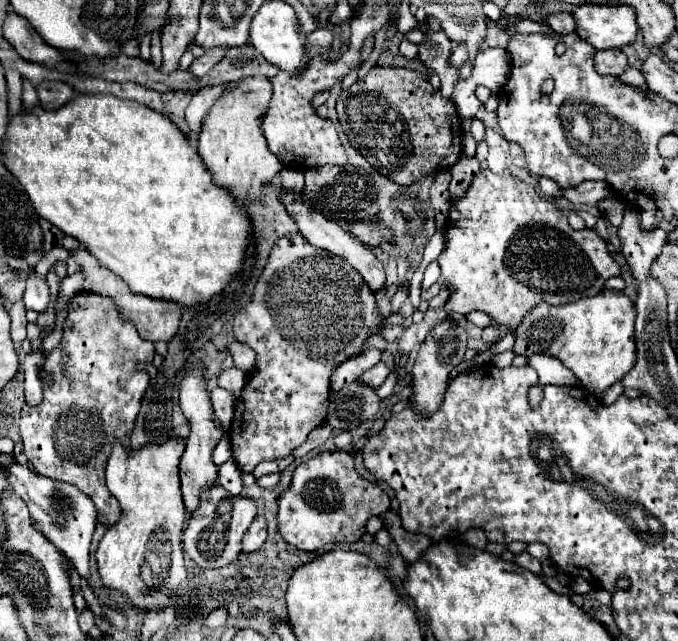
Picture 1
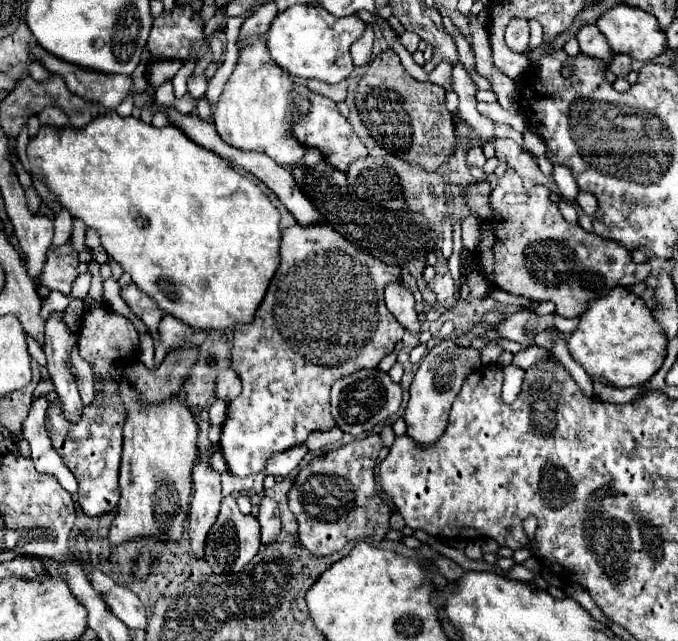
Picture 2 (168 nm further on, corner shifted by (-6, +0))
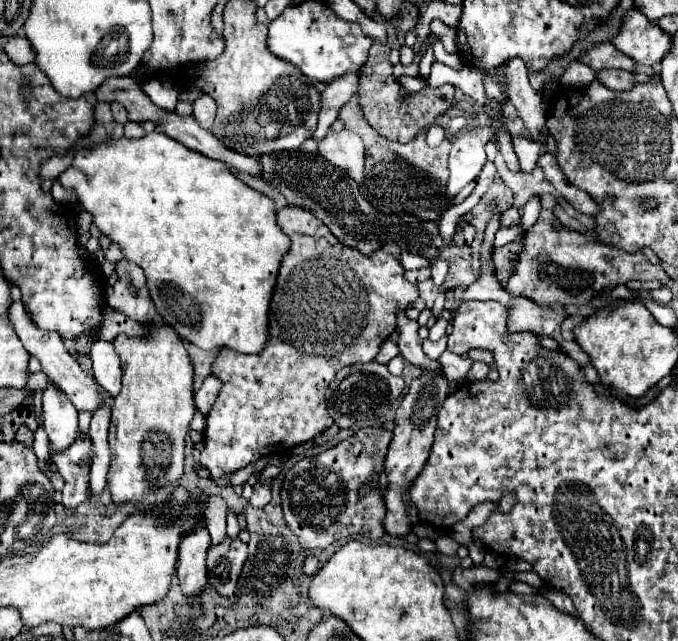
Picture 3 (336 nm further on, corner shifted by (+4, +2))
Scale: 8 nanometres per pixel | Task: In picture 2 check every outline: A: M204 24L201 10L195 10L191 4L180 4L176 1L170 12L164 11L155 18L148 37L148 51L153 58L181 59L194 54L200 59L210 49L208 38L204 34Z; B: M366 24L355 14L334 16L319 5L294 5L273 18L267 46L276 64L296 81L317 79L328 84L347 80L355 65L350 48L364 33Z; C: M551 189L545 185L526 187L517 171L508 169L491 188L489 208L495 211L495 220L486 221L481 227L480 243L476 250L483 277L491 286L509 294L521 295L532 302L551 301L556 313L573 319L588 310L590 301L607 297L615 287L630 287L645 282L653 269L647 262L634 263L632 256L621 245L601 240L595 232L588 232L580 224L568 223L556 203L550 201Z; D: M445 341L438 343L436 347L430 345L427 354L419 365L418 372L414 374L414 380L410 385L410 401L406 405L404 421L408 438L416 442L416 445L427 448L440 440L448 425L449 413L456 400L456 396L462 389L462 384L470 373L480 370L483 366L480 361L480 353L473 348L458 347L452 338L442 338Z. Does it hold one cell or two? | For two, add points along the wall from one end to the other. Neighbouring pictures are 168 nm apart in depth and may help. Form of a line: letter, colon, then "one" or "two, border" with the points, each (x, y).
A: one
B: one
C: one
D: one

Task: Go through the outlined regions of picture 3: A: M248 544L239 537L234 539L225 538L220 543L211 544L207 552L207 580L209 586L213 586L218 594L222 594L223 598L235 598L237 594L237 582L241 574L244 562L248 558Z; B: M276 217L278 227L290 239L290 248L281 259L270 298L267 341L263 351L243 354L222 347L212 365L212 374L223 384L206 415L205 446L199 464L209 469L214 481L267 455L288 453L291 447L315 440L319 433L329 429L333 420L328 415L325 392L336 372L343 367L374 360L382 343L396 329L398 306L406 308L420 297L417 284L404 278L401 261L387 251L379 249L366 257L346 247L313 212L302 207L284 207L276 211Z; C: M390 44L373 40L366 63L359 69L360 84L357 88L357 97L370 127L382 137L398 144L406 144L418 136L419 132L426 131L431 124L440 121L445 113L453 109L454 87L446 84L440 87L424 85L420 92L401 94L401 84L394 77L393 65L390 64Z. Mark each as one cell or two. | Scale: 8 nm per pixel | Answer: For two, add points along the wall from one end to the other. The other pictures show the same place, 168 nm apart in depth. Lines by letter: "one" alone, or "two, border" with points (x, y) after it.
A: one
B: one
C: one

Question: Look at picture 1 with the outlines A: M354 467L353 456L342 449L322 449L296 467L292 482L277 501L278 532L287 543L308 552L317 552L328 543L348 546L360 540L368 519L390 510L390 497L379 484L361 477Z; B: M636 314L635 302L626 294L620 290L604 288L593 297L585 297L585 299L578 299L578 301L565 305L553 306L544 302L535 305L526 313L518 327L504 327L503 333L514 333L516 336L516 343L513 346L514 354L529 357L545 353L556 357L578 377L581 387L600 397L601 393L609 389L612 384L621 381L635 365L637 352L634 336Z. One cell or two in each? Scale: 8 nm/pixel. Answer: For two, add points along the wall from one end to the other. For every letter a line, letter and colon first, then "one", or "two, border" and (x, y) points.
A: one
B: one

